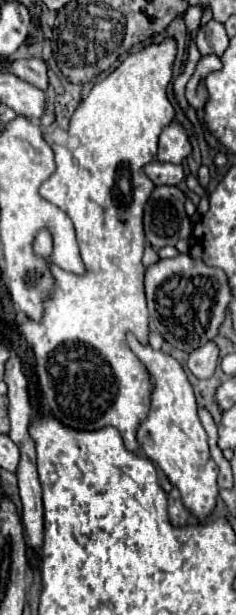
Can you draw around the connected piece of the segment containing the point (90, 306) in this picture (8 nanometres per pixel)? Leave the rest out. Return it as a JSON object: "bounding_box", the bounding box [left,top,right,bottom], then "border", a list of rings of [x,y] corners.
{"bounding_box":[18,38,176,452],"border":[[[172,38],[164,40],[162,44],[148,46],[142,52],[130,54],[112,74],[108,74],[102,82],[96,82],[90,94],[76,108],[68,128],[68,142],[64,146],[54,146],[56,172],[40,186],[40,196],[56,204],[72,220],[86,272],[64,272],[56,264],[48,262],[54,284],[48,292],[48,298],[42,302],[44,314],[40,320],[24,318],[18,324],[20,334],[34,350],[36,374],[40,380],[42,404],[46,412],[74,430],[92,432],[104,426],[114,426],[130,452],[140,448],[136,432],[148,414],[148,398],[154,386],[152,376],[132,354],[126,342],[126,334],[134,332],[140,344],[148,346],[148,308],[144,296],[142,264],[142,208],[148,200],[148,194],[154,190],[154,184],[144,174],[142,166],[156,158],[160,130],[174,118],[174,108],[166,94],[166,86],[172,80],[174,56],[176,42]]]}

